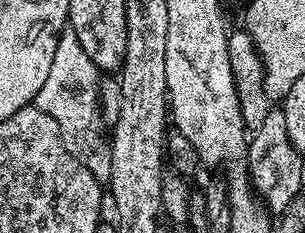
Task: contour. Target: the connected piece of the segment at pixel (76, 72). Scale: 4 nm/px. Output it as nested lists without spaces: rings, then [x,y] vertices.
[[[65,32],[58,40],[58,48],[54,52],[54,64],[50,64],[50,76],[46,76],[46,84],[42,84],[34,104],[39,110],[58,120],[60,131],[70,139],[76,157],[97,180],[104,184],[108,181],[112,167],[110,164],[112,147],[105,134],[104,122],[100,119],[100,90],[96,87],[100,78],[102,78],[101,71],[97,70],[94,60],[90,60],[90,56],[82,52],[78,36]]]

